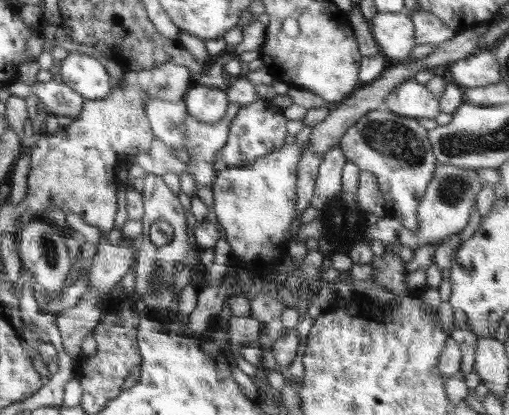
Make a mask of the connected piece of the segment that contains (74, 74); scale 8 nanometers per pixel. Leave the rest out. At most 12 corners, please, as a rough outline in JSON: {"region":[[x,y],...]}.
{"region":[[68,52],[61,79],[86,100],[112,93],[111,77],[92,56]]}

